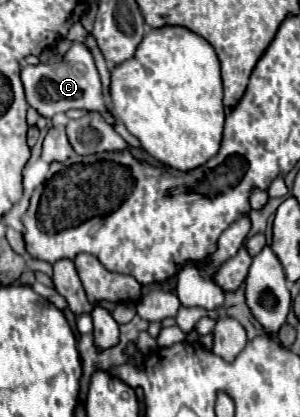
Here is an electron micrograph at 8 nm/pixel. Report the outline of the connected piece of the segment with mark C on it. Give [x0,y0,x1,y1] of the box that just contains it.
[21,43,115,125]

